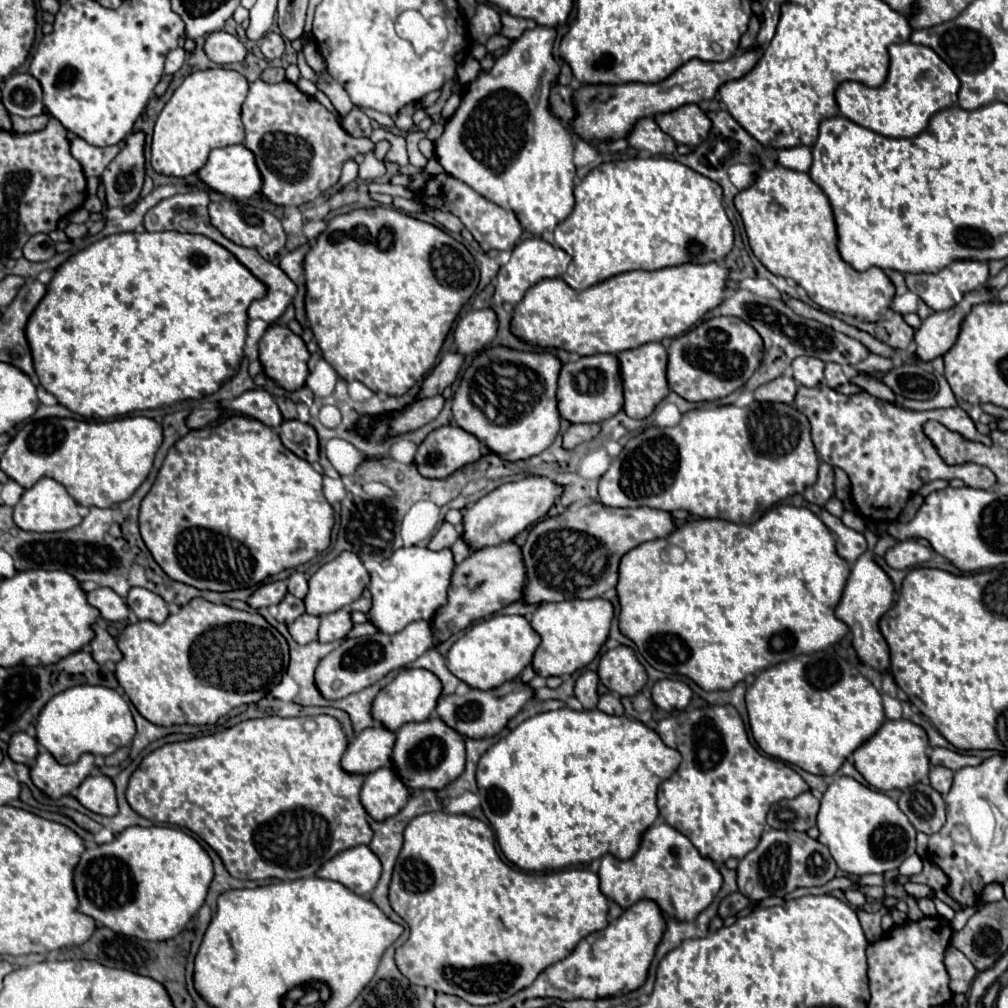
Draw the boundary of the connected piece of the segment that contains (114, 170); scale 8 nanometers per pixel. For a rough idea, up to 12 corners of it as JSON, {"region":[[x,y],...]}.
{"region":[[144,135],[102,173],[106,205],[128,207],[144,183]]}

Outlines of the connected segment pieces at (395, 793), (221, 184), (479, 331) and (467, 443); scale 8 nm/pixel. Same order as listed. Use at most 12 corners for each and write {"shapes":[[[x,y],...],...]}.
{"shapes":[[[390,767],[366,775],[360,801],[374,821],[396,815],[408,789]],[[244,145],[212,149],[198,179],[232,199],[262,185]],[[492,309],[468,311],[454,329],[456,353],[482,351],[496,337]],[[444,425],[418,445],[422,477],[446,479],[478,461],[480,443]]]}

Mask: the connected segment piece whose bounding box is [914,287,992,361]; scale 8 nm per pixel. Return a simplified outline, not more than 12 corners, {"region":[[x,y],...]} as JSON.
{"region":[[986,287],[932,313],[914,333],[914,359],[934,361],[954,345],[970,307],[992,301]]}

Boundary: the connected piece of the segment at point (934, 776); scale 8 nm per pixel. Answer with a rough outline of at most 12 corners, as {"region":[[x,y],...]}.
{"region":[[946,767],[930,769],[930,785],[946,795],[952,787],[954,771]]}

